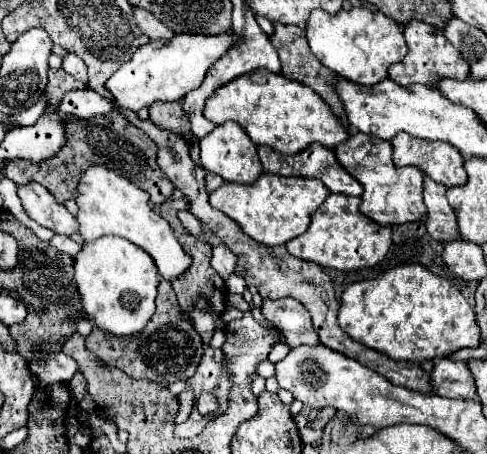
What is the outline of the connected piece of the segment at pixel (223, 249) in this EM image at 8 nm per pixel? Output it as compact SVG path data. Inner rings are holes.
M216 245L212 251L212 267L214 271L226 281L236 271L236 259L234 253L226 245Z

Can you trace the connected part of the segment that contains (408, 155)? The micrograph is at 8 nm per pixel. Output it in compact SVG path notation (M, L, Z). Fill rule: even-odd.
M398 133L392 139L392 145L394 145L392 159L394 159L396 167L406 167L406 165L418 167L424 175L430 175L436 183L440 183L444 187L456 187L456 185L464 185L466 183L466 171L462 167L464 159L458 153L458 149L452 147L450 143L444 143L444 141L426 141L426 139L410 137L406 133Z

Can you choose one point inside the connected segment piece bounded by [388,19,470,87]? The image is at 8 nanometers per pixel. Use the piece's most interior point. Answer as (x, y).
(430, 57)

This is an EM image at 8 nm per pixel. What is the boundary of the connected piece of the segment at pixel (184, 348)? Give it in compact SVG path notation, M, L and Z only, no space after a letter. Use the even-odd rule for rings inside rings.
M160 281L160 285L158 285L158 297L156 297L156 313L152 315L152 319L148 321L148 325L138 335L128 337L128 339L118 339L114 335L110 335L110 333L94 327L92 333L86 337L86 349L92 351L94 355L98 355L104 365L122 369L124 373L128 373L134 379L152 379L152 381L158 381L162 385L168 385L168 383L178 381L178 379L190 379L194 375L196 367L198 367L198 361L200 361L202 353L204 353L202 351L202 339L196 333L196 329L192 327L192 323L180 319L178 311L180 311L180 305L176 301L176 293L174 293L172 285L168 281Z

